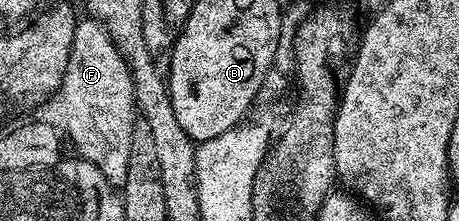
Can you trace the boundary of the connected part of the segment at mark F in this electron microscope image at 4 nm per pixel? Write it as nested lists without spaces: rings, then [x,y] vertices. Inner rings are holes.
[[[84,17],[77,22],[59,99],[60,115],[64,118],[62,131],[67,142],[76,146],[75,154],[94,164],[112,187],[123,188],[130,161],[130,141],[138,118],[136,86],[128,62],[96,19]]]

